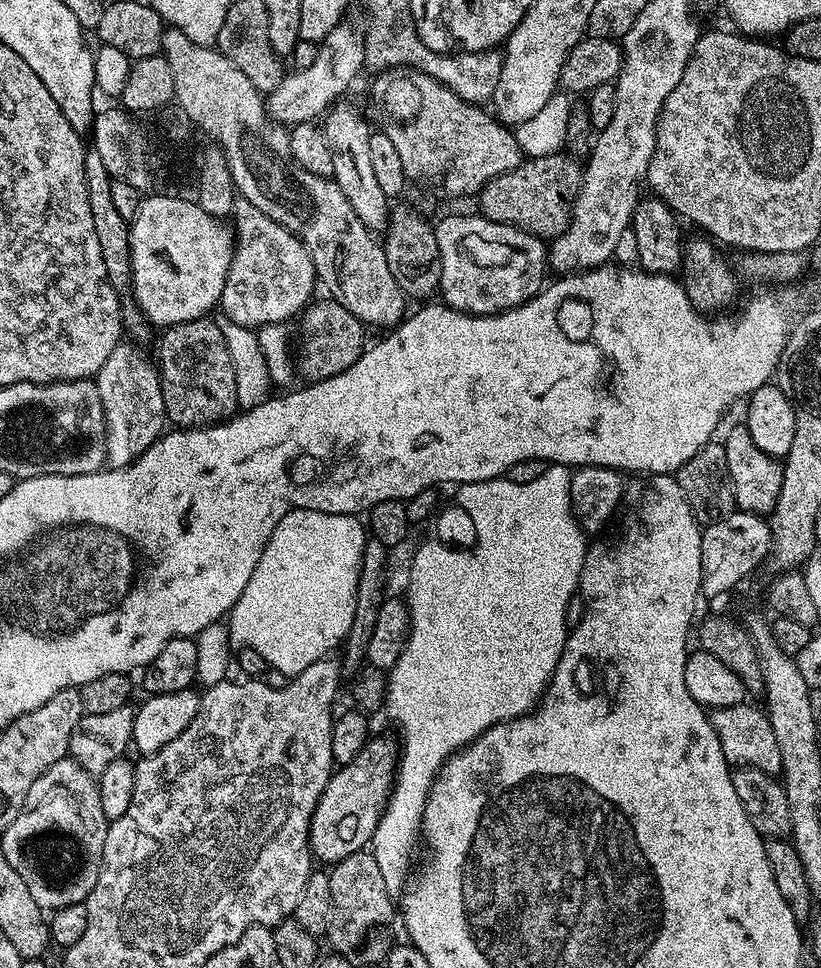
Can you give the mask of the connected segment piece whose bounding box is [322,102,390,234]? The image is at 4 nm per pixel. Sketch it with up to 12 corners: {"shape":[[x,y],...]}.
{"shape":[[345,102],[324,113],[331,179],[374,234],[390,198],[374,178],[373,129]]}

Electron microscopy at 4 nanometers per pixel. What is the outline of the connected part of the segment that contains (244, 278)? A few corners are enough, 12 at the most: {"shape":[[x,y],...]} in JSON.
{"shape":[[253,211],[234,223],[218,308],[259,330],[318,281],[304,243]]}

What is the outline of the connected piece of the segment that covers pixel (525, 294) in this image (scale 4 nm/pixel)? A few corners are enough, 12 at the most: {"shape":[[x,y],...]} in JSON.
{"shape":[[479,214],[434,229],[443,303],[492,316],[540,295],[548,248]]}

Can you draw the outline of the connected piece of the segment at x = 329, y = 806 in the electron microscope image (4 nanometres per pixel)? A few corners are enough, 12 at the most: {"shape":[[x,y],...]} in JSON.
{"shape":[[369,739],[320,791],[308,846],[324,866],[369,847],[394,748]]}

